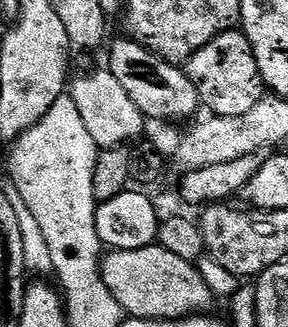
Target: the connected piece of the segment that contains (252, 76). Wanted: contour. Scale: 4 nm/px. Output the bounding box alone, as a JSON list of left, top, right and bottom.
[185,30,265,116]

